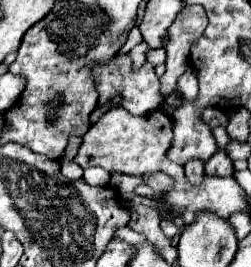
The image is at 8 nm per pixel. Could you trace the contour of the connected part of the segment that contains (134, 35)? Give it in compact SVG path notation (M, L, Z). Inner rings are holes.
M137 26L133 27L129 33L125 44L120 48L118 54L122 56L126 50L131 50L143 40L141 32Z

